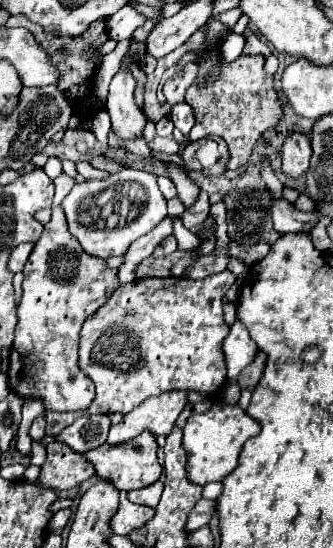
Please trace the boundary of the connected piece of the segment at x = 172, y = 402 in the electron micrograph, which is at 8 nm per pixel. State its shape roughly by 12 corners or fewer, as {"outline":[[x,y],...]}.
{"outline":[[190,391],[146,399],[110,427],[108,443],[124,443],[144,429],[170,435]]}

